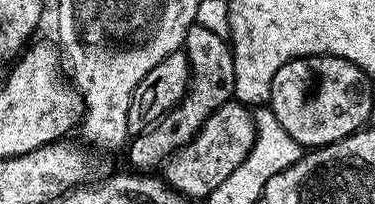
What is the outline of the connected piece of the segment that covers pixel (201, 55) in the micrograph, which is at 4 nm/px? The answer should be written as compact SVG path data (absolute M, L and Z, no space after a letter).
M195 24L186 36L184 52L190 64L190 85L186 89L186 94L182 96L182 102L172 107L172 111L165 113L155 125L137 134L129 142L131 170L154 171L157 165L159 168L167 157L177 149L185 147L193 139L200 131L200 127L204 127L212 111L216 111L225 101L233 98L236 83L234 50L228 44L227 38Z

